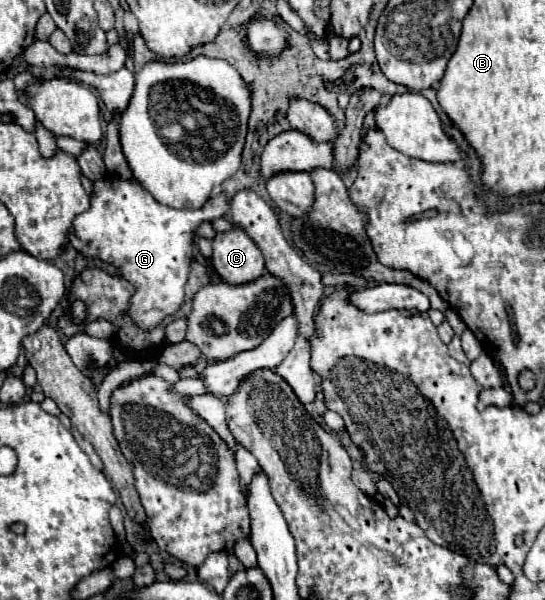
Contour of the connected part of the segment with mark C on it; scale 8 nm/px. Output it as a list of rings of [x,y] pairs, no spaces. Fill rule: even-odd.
[[[239,226],[213,238],[213,266],[225,282],[251,282],[265,272],[261,250]]]

